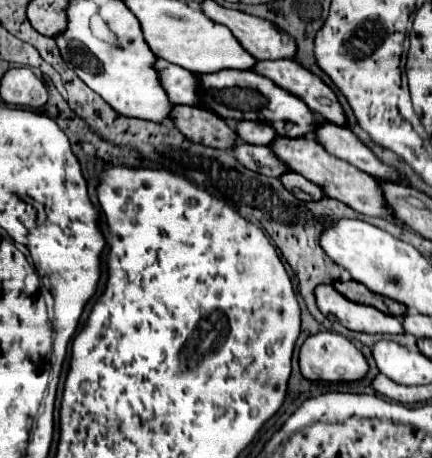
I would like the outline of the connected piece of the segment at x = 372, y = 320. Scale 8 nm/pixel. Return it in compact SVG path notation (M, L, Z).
M321 283L315 287L315 301L323 315L339 321L351 331L403 333L399 319L383 315L381 311L375 311L375 307L359 307L359 303L343 299L343 295L339 295L339 291L335 291L331 285Z

